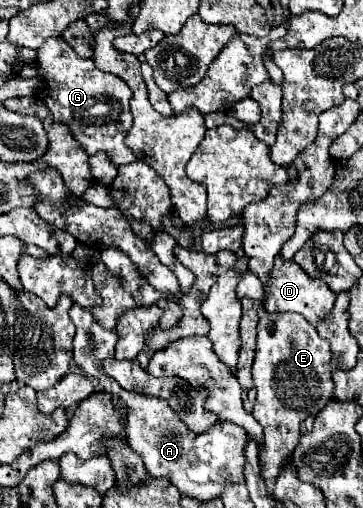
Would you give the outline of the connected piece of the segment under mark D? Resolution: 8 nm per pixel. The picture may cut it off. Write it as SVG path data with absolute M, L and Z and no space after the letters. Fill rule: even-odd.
M280 256L274 260L272 272L268 282L264 284L264 308L268 312L298 312L302 314L312 326L318 326L324 316L332 310L336 302L336 294L324 286L322 280L312 280L302 272L302 268L296 262L286 262Z

